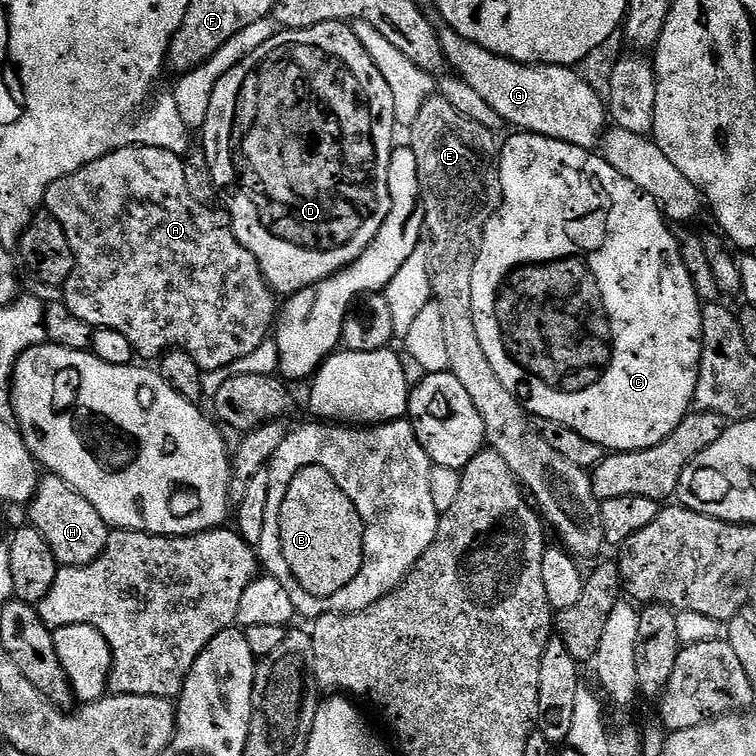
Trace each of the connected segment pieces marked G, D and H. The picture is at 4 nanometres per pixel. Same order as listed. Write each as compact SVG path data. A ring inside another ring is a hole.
M447 26L439 29L440 41L447 67L453 68L455 75L471 86L487 105L494 108L495 113L503 118L505 125L521 132L533 132L546 138L554 138L562 142L570 142L574 146L582 146L589 150L595 149L601 143L610 117L606 100L600 96L576 73L577 69L563 64L519 64L505 56L494 54L455 32Z
M322 22L313 28L284 30L276 34L272 40L258 50L254 50L244 61L220 76L213 88L209 113L202 127L204 153L212 161L212 177L216 183L223 207L232 222L232 233L238 242L258 262L266 282L273 293L287 298L298 290L306 290L312 284L335 276L347 268L350 261L357 260L368 249L368 244L378 234L380 224L386 222L390 214L390 186L388 171L390 158L394 151L392 139L398 133L398 125L394 118L394 94L390 94L390 86L386 86L386 78L374 66L370 54L358 42L351 27L344 22Z
M44 474L39 477L36 495L27 509L31 527L37 528L46 538L46 546L54 550L54 558L57 565L65 568L84 568L104 553L104 547L108 545L110 525L66 482L62 482L57 476Z

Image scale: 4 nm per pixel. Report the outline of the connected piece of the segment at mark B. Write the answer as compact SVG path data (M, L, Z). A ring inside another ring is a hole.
M308 470L294 482L290 496L284 496L276 510L280 560L290 574L290 582L300 594L304 592L308 598L322 596L328 599L328 594L334 594L328 592L326 587L329 577L324 573L324 560L336 560L334 572L356 572L360 566L360 520L354 514L350 502L339 492L322 470Z

